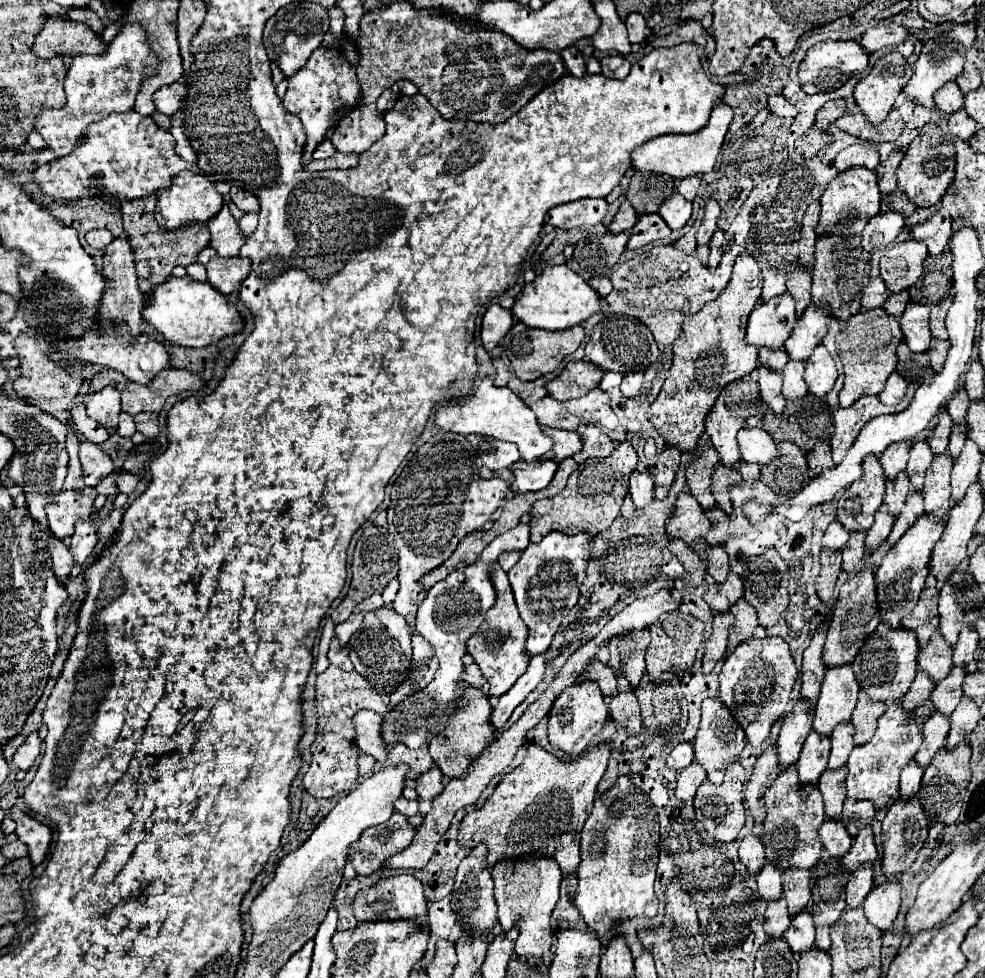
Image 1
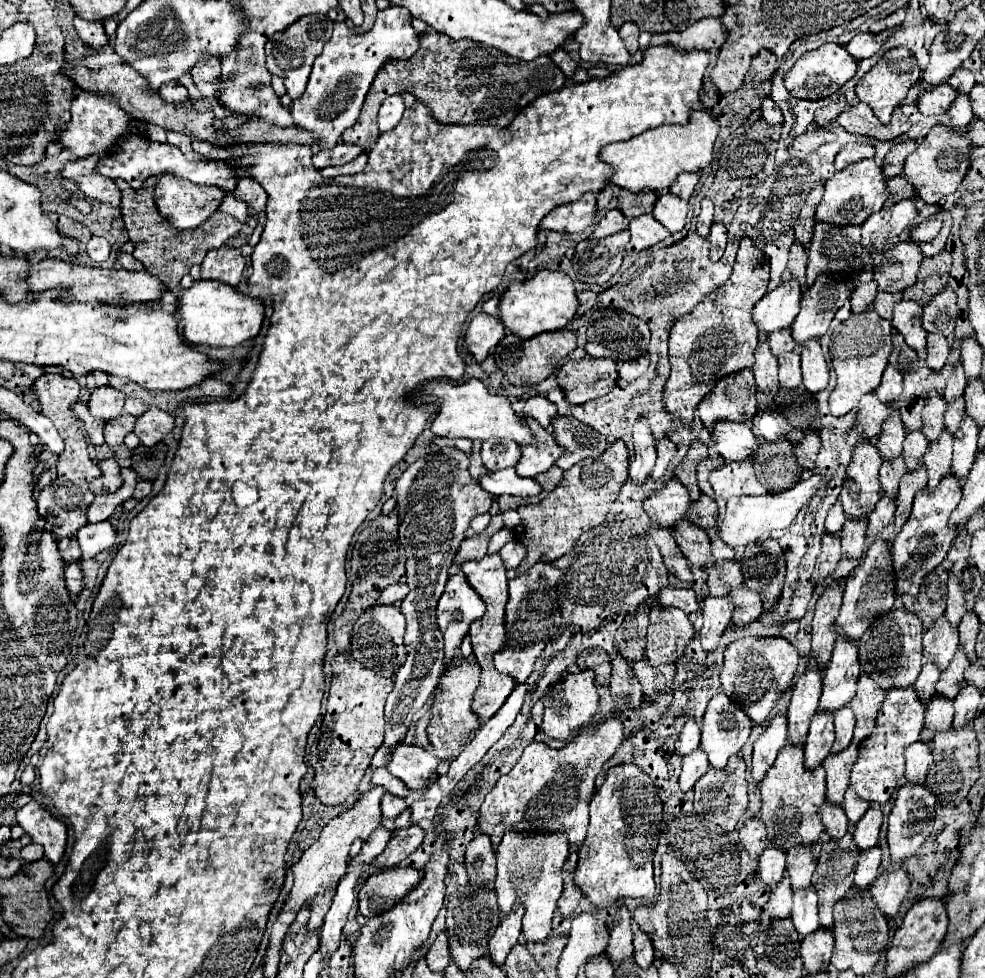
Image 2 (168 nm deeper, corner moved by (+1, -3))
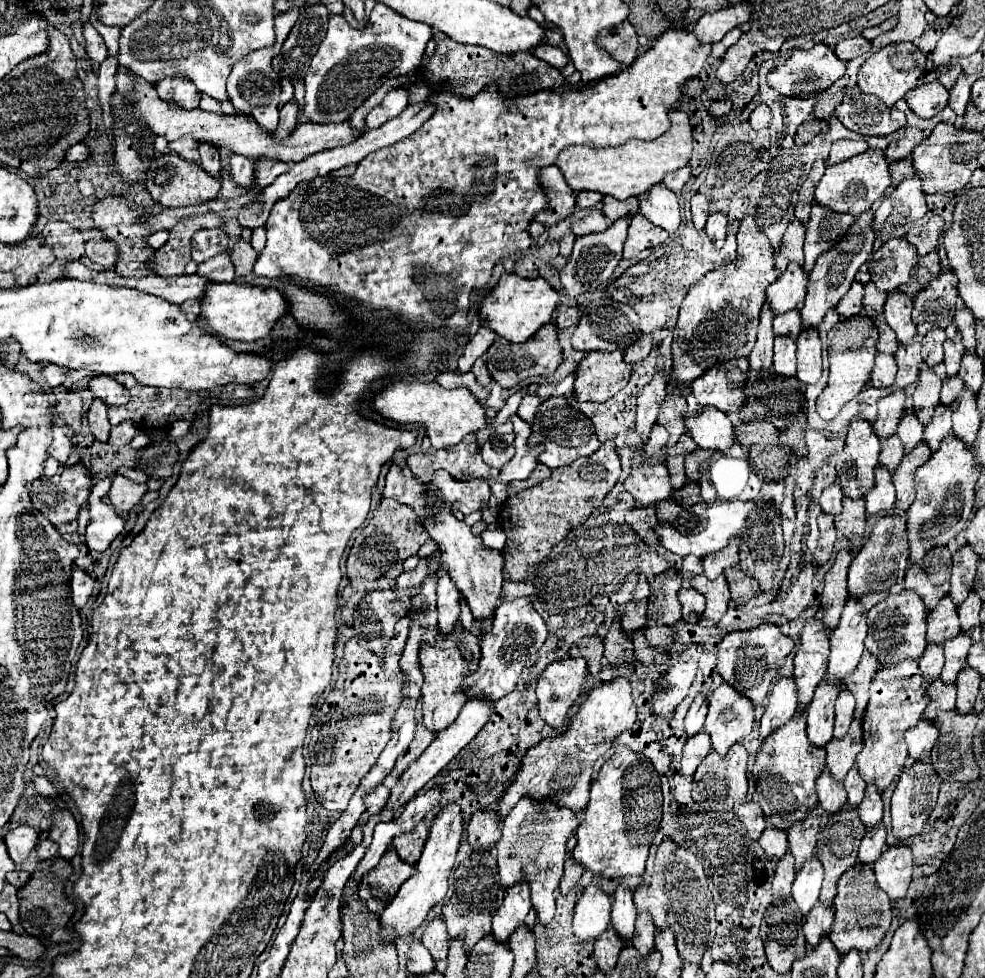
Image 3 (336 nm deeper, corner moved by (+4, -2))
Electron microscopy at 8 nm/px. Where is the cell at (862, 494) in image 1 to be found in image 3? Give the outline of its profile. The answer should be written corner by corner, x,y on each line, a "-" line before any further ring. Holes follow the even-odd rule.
853,419
849,423
845,449
837,461
837,477
843,495
849,499
865,497
875,483
875,469
879,465
879,439
871,423

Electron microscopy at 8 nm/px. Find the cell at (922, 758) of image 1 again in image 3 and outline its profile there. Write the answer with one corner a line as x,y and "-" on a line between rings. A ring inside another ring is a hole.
935,679
927,687
929,705
925,709
925,719
933,721
937,717
937,711
953,711
955,709
955,685
945,685
941,679

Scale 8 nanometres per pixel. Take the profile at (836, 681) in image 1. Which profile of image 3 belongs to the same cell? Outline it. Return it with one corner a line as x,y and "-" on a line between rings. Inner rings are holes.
849,599
845,603
839,625
831,633
831,655
827,677
833,681
845,679
845,675
857,669
857,663
865,651
863,639
867,635
867,617
865,609

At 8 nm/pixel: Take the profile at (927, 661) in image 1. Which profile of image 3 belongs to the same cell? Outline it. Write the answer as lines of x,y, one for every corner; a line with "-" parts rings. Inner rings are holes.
945,595
939,605
929,611
927,615
927,643
935,643
939,647
945,645
945,641
959,635
959,621
957,621
957,609
949,595

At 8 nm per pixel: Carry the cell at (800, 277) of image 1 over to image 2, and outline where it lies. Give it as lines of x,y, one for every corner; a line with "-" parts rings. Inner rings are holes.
794,242
794,244
790,246
788,270
790,270
794,276
804,276
804,274
806,274
806,260
808,260
806,248
804,248
800,242

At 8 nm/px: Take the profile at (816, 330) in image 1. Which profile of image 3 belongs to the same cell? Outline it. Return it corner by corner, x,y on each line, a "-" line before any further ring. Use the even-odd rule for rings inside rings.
865,211
861,213
853,227
847,231
845,239
841,239
839,245
835,245
831,251
823,253
817,257
815,261
815,267
809,275
809,285
807,285
807,297
805,297
805,303
803,307
799,309
801,313
801,321
805,327
817,327
825,313
833,307
837,307
837,303
841,301
841,297
849,291
851,283
855,281
855,273
859,271
859,267
867,261
869,253
873,251
873,241
875,241
875,235
873,235
873,229
871,229
871,219
873,219
873,211

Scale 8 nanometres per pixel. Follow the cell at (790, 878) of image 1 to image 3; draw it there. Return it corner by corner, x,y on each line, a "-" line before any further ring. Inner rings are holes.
813,811
809,813
807,819
803,819
801,823
795,823
789,829
789,853
795,857
795,871
801,869
801,863
805,863
805,859
813,857
815,851
815,843
817,843
817,829
819,829
819,815
821,811

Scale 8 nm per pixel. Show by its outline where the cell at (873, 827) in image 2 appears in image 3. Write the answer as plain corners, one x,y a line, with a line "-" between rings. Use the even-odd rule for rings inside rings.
867,785
865,799
859,805
859,817
861,817
861,823
867,829
869,827
877,827
881,823
881,817
883,817
883,801
881,801
881,795
877,793
877,789
873,785

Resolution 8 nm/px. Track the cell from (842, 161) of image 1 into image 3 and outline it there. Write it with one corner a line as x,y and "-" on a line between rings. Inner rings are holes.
847,139
835,141
833,147
831,147
829,163
833,163
833,165
843,163
843,161
847,161
847,159
859,155
859,153
865,153
867,149
869,149
869,145
867,145
867,141
863,141
863,139
859,139
859,141
847,141

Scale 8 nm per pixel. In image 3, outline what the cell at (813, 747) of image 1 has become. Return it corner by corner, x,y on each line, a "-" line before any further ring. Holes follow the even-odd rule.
825,679
819,683
813,701
807,709
807,737
815,747
825,747
833,739
833,707
839,695
839,685

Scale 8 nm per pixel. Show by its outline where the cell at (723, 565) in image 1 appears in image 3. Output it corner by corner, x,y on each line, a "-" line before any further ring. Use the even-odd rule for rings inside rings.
672,498
657,503
655,509
657,509
659,523
673,523
683,511
683,508

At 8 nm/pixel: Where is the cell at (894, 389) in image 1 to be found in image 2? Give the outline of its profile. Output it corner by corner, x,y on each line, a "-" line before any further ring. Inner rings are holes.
892,364
886,366
884,376
882,376
882,382
880,382
880,386
876,388
876,394
878,394
880,400
884,400
886,404
890,404
892,400
896,400
896,398
902,394
902,374
900,374

